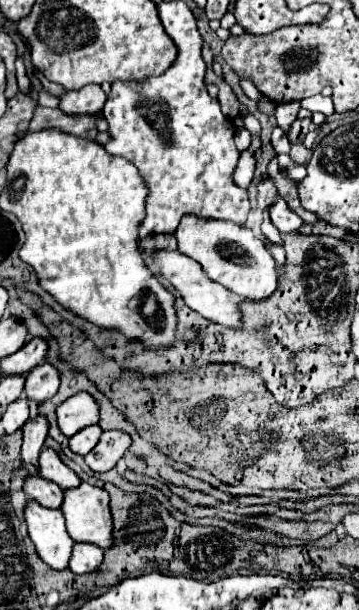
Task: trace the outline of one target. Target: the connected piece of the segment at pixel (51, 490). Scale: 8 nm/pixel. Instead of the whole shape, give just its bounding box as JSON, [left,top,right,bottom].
[23,472,63,508]

